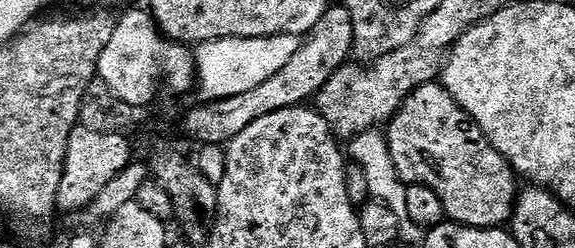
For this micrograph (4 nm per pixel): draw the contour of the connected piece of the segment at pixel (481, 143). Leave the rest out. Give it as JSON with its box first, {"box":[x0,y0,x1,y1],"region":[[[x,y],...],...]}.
{"box":[386,83,518,228],"region":[[[443,83],[423,84],[410,93],[387,125],[386,135],[400,178],[407,185],[430,186],[430,190],[434,190],[434,194],[442,198],[444,215],[451,223],[462,224],[465,228],[498,228],[511,221],[518,195],[518,177],[504,161],[502,154],[492,148],[492,143],[484,136],[484,131],[444,89]]]}

